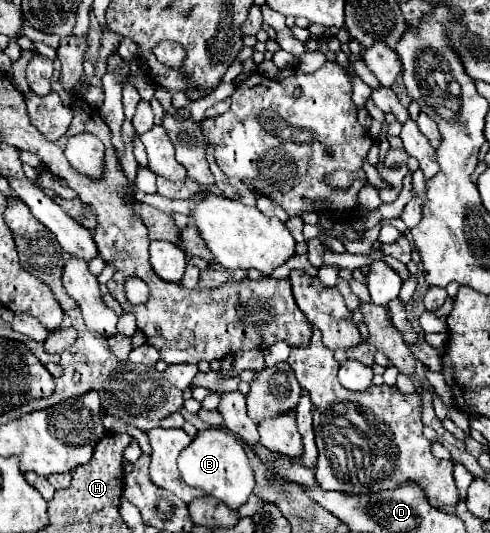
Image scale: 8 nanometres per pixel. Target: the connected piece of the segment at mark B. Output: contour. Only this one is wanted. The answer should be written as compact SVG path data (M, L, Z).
M208 428L198 432L198 436L180 452L178 458L178 470L182 474L182 480L188 486L200 488L206 494L218 498L228 508L240 508L254 488L254 474L248 462L248 456L238 442L238 438L222 428Z

